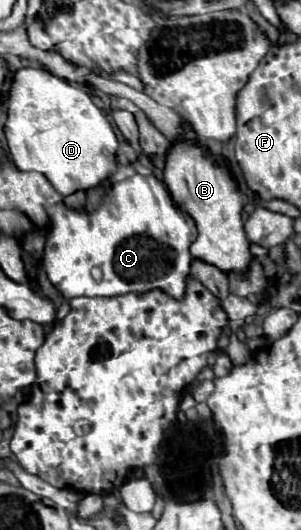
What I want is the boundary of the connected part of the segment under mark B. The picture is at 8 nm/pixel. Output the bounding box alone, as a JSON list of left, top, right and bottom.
[164,145,254,273]

